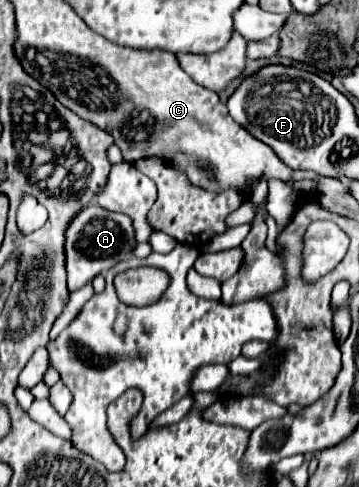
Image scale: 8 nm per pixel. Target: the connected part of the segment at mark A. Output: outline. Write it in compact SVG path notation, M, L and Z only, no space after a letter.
M97 203L85 207L69 221L69 227L65 229L65 271L67 271L69 291L83 287L85 283L93 281L95 275L105 273L115 263L129 259L133 247L135 239L129 217L105 211Z

